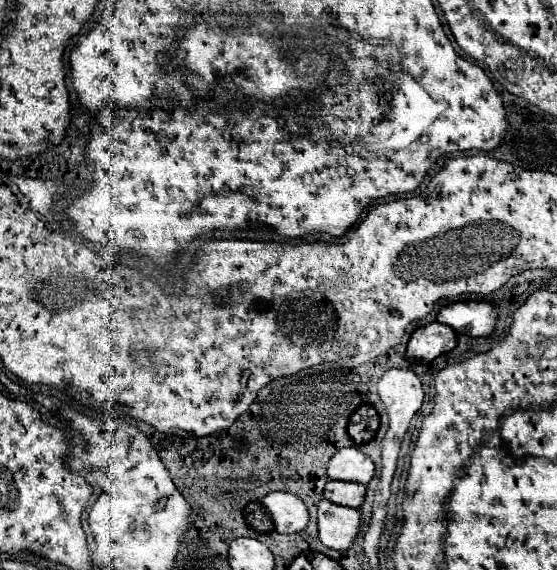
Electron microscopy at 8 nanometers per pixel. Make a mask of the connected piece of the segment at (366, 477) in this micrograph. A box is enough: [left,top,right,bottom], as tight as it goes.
[327,446,375,484]

